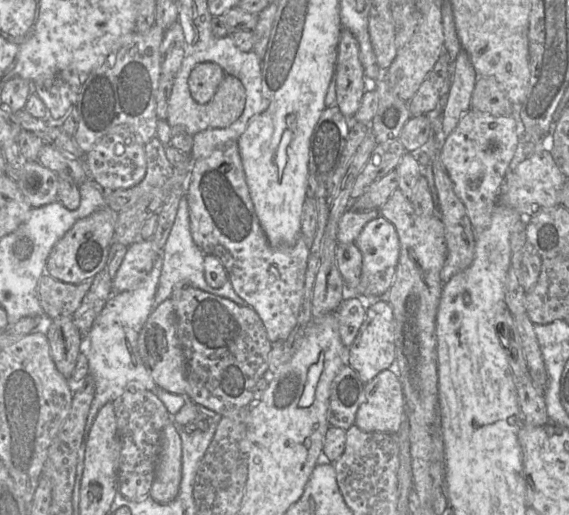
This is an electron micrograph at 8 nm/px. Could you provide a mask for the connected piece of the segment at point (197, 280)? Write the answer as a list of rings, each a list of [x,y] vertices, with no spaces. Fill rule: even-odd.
[[[183,196],[180,200],[177,215],[162,251],[162,256],[163,268],[155,296],[155,301],[152,306],[152,311],[154,311],[163,301],[166,301],[171,297],[174,286],[179,282],[189,282],[192,286],[198,289],[230,299],[239,306],[249,306],[241,297],[236,294],[229,280],[218,289],[212,288],[206,282],[204,275],[205,253],[195,244],[192,238],[190,229],[189,206],[186,196]]]

